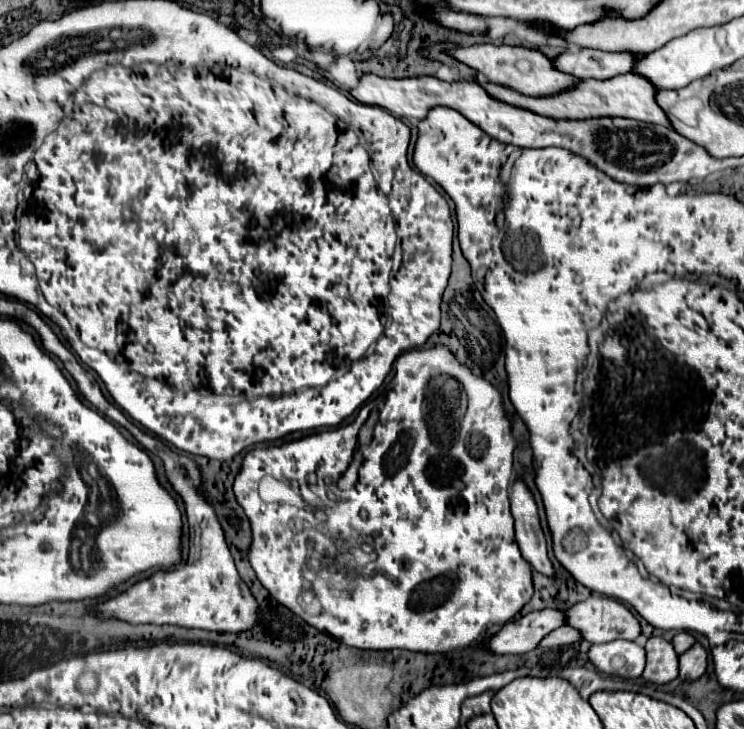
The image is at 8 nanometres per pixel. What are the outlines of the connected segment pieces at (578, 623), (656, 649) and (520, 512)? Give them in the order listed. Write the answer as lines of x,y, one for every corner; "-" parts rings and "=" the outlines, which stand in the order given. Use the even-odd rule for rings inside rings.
591,596
567,610
567,624
581,630
591,644
611,642
617,638
635,640
641,634
637,618
617,600
=
653,636
645,644
647,666
643,670
643,678
653,684
665,684
677,678
677,652
671,642
=
517,478
511,486
511,514
515,518
515,534
523,558
535,570
553,576
553,566
547,558
545,534
539,524
537,502
521,478

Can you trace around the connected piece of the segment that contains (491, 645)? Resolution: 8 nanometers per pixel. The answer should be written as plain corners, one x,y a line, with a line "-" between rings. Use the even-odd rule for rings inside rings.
545,608
531,612
519,620
507,622
501,632
487,642
487,648
495,654
525,654
535,650
545,634
561,626
565,626
565,610

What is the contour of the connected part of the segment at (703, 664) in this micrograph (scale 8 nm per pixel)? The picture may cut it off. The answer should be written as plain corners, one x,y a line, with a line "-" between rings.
695,642
685,654
679,654
679,678
681,680
697,680
703,676
707,668
707,652

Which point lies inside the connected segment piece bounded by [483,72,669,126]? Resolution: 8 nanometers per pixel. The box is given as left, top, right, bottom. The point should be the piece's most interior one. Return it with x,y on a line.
630,96

